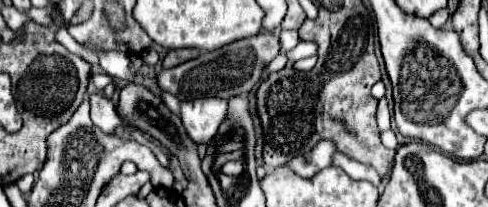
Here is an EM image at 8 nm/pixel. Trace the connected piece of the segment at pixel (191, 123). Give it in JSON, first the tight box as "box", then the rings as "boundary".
{"box":[180,98,228,144],"boundary":[[[196,98],[180,102],[182,124],[196,144],[208,144],[214,138],[222,118],[226,118],[226,110],[228,102],[222,98]]]}

